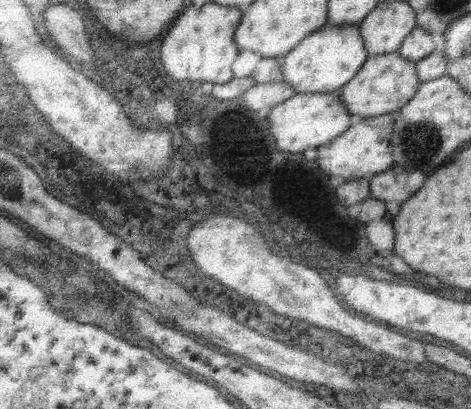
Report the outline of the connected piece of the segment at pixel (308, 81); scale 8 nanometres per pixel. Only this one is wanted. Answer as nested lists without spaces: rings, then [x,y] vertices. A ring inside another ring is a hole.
[[[358,25],[324,26],[281,58],[283,81],[297,93],[336,93],[358,74],[369,55]]]

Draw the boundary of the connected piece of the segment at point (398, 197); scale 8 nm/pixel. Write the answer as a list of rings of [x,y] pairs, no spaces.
[[[388,170],[370,177],[370,197],[376,197],[385,203],[404,202],[406,198],[410,198],[404,176],[406,176],[404,172],[394,174],[392,170]]]

